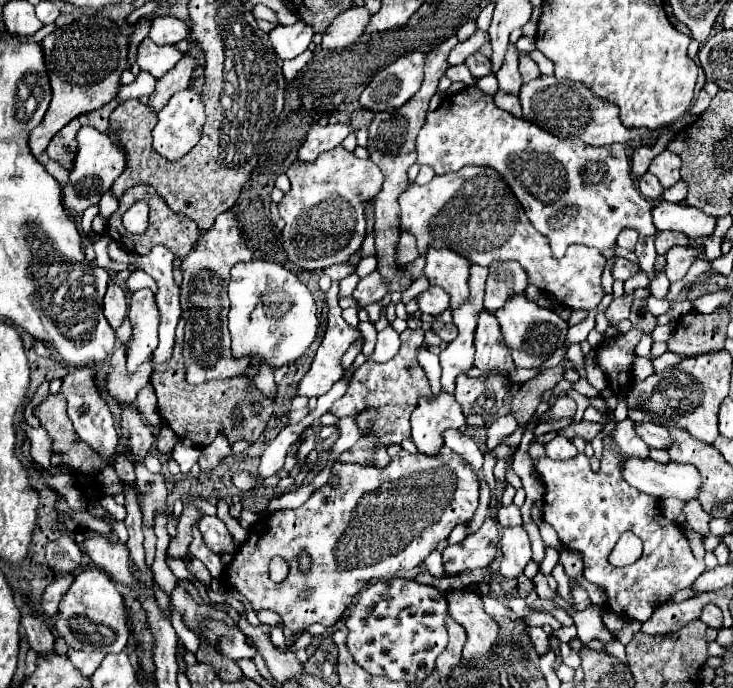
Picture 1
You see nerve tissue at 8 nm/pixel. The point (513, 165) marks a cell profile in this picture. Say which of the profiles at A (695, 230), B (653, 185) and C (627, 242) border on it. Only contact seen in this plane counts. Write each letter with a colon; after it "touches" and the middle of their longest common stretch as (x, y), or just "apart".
A: touches (652, 218)
B: touches (642, 193)
C: touches (627, 227)

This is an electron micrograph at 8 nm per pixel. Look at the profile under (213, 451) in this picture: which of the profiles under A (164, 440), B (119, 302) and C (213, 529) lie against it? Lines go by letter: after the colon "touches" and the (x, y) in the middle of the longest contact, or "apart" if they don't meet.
A: apart
B: apart
C: apart

